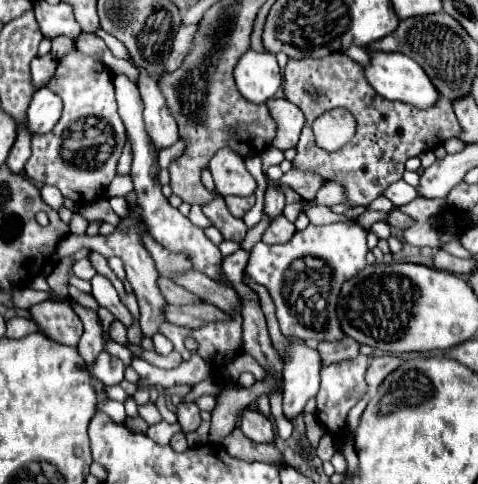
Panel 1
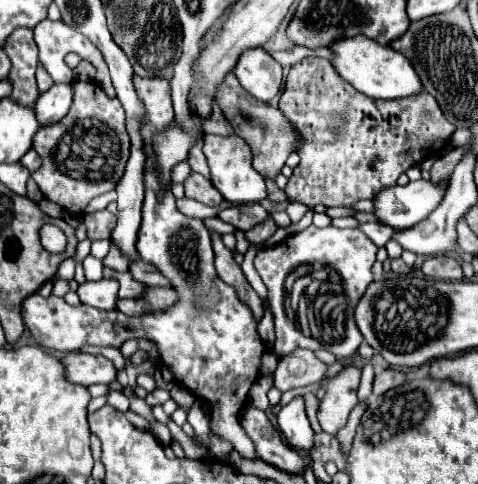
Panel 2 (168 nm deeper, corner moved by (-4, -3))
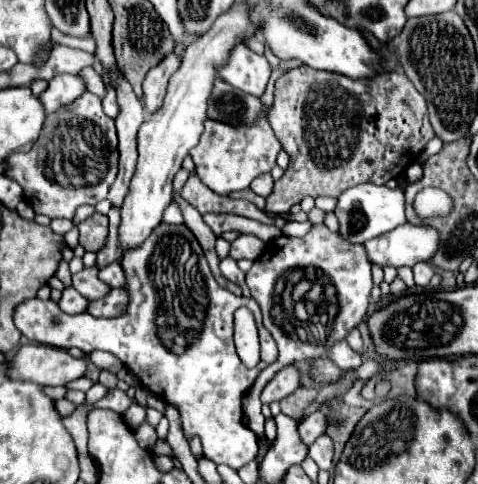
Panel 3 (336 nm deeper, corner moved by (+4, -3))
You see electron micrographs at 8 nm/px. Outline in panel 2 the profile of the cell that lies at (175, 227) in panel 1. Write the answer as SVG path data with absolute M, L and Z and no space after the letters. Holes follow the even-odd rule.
M140 123L140 137L144 141L144 151L146 151L146 165L144 165L144 207L142 207L142 227L140 227L140 239L138 239L138 251L140 251L140 259L148 261L152 265L156 265L172 283L172 287L178 291L178 301L172 309L164 311L164 313L154 313L154 315L142 315L142 317L130 317L118 311L98 311L94 307L88 305L80 305L80 307L72 307L68 305L64 299L50 295L48 299L44 299L42 295L34 293L28 299L24 299L22 303L22 319L26 323L26 327L30 329L32 337L36 339L36 343L40 347L46 349L54 349L54 351L62 351L62 353L72 353L78 351L82 345L112 345L112 347L120 347L126 339L130 337L144 337L144 339L152 339L158 345L158 353L160 359L166 367L172 369L174 379L184 385L186 389L190 389L196 397L206 399L206 403L210 405L210 427L224 439L228 439L234 449L244 455L244 457L258 457L252 441L248 439L248 435L244 433L244 429L240 427L240 409L246 405L248 399L248 391L252 387L252 383L258 377L258 367L260 367L260 357L264 353L264 343L256 331L256 323L252 319L250 309L240 303L236 291L224 283L218 275L216 275L216 267L214 267L214 251L212 251L212 239L210 239L210 231L204 227L204 223L200 219L192 219L182 215L176 209L176 197L170 193L170 187L166 183L162 183L160 179L160 171L156 167L156 153L154 153L154 133L150 129L148 123Z

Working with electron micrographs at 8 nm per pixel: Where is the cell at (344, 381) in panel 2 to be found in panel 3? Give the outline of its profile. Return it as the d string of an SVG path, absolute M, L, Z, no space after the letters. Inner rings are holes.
M322 411L312 413L304 423L298 425L298 433L304 445L312 445L326 431L326 415Z

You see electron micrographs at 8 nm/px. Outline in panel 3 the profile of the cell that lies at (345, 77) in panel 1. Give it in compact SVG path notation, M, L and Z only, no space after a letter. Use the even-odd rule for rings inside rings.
M304 65L290 69L276 81L268 121L282 143L282 149L288 153L288 141L292 141L296 149L296 153L290 155L288 169L274 183L274 191L266 197L266 209L274 213L288 213L290 207L300 203L300 199L306 195L336 197L340 191L360 183L384 185L388 179L400 177L406 167L418 159L424 145L434 137L428 121L426 101L402 71L374 75L370 79L350 79L340 73L318 71Z

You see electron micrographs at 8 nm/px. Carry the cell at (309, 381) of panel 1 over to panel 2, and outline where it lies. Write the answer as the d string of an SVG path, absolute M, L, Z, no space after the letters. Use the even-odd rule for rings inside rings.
M302 395L294 397L286 407L280 409L278 427L284 433L284 437L288 439L290 447L298 447L298 449L306 449L306 451L312 449L314 431L310 429Z

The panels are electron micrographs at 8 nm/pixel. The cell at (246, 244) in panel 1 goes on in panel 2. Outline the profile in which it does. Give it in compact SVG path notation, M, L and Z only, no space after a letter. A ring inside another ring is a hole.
M296 349L290 355L284 355L274 373L274 385L284 393L290 389L306 387L318 383L326 377L328 365L314 357L308 349Z

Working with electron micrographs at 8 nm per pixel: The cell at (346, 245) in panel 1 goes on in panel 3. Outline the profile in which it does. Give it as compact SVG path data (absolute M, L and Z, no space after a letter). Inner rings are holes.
M324 223L312 225L312 229L304 237L278 237L266 243L264 253L254 261L252 269L246 275L246 283L252 291L252 299L262 309L264 327L272 333L278 343L278 361L268 365L250 387L246 397L242 399L244 413L248 415L248 427L262 439L264 437L264 417L260 413L260 393L266 383L286 365L300 359L312 359L314 355L326 355L336 341L346 339L346 335L358 327L368 315L368 301L372 291L372 275L370 263L364 255L364 247L348 247L334 231L330 231ZM296 269L298 275L304 275L306 287L304 295L296 299L294 309L284 309L282 297L278 295L280 279L286 271Z

